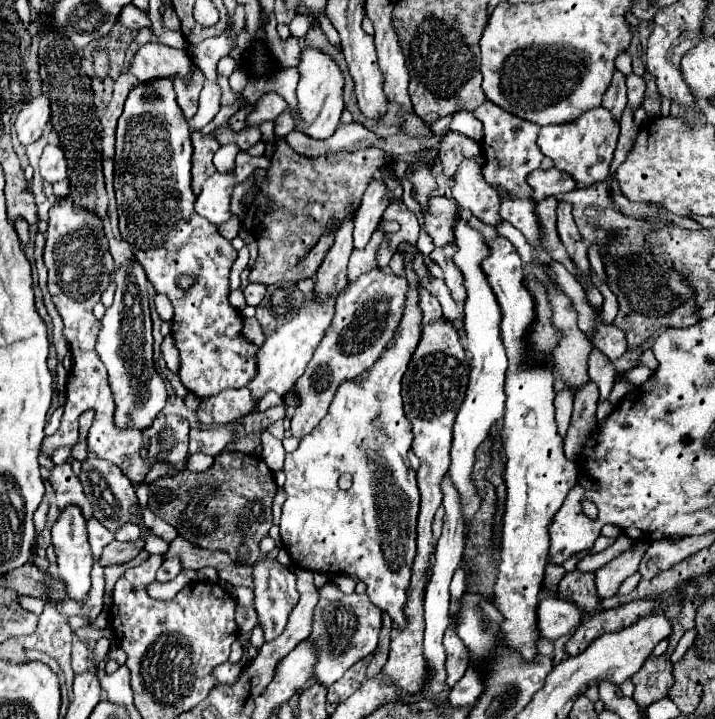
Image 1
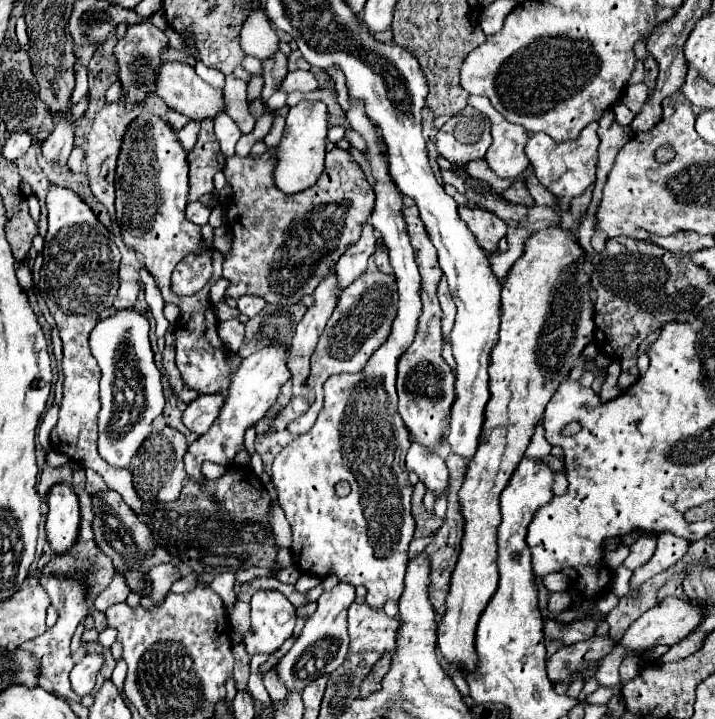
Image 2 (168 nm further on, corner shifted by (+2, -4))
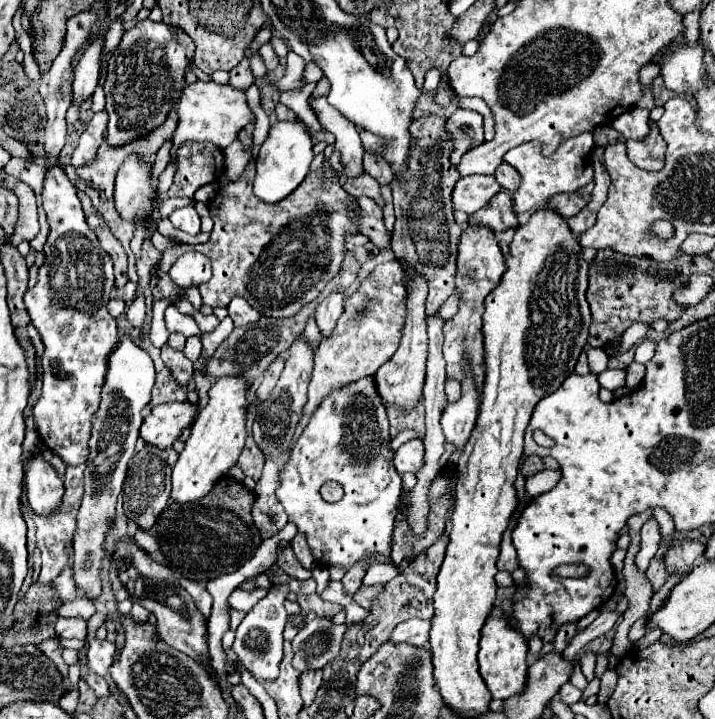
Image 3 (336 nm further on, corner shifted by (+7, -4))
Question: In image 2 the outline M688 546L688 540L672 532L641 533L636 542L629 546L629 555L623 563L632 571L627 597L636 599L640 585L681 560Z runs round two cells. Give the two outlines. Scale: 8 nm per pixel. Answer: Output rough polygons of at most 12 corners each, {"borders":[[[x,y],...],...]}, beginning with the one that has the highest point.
{"borders":[[[657,534],[653,558],[632,571],[627,597],[687,553],[688,540]],[[641,533],[623,565],[629,571],[653,558],[657,534]]]}

